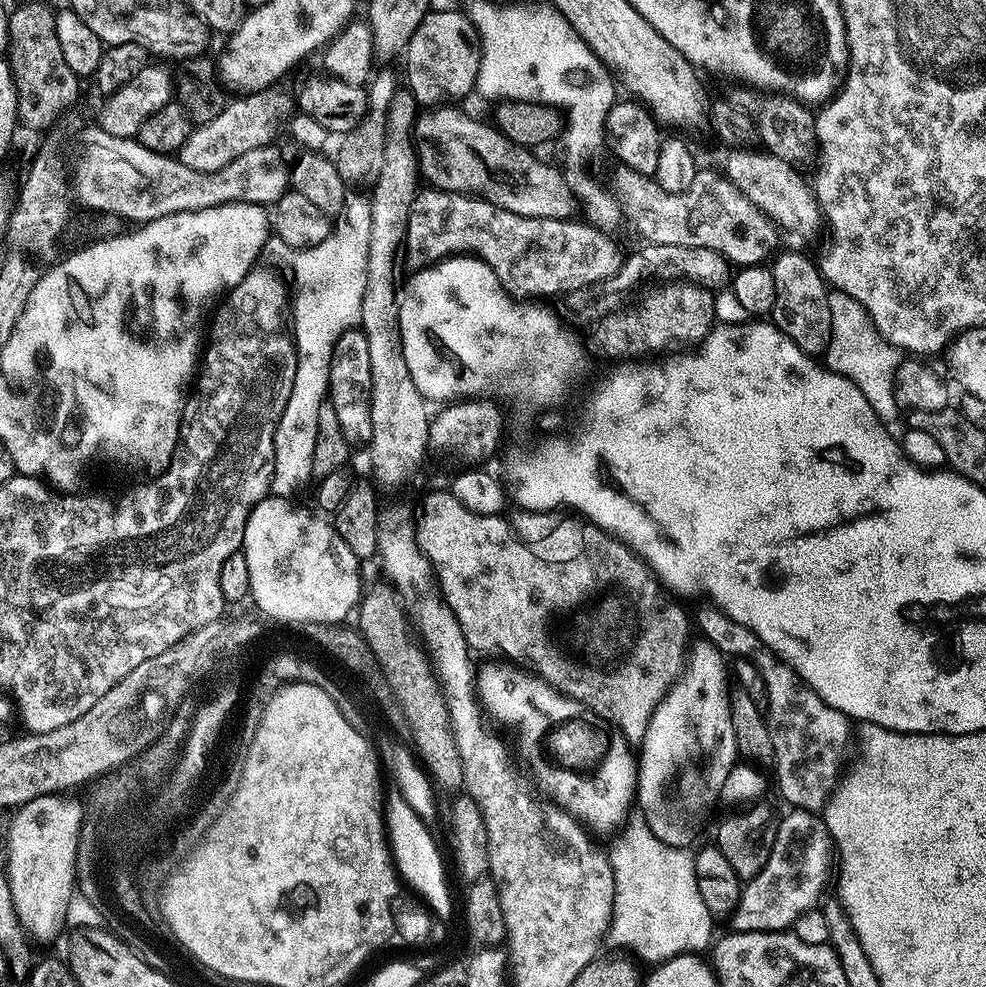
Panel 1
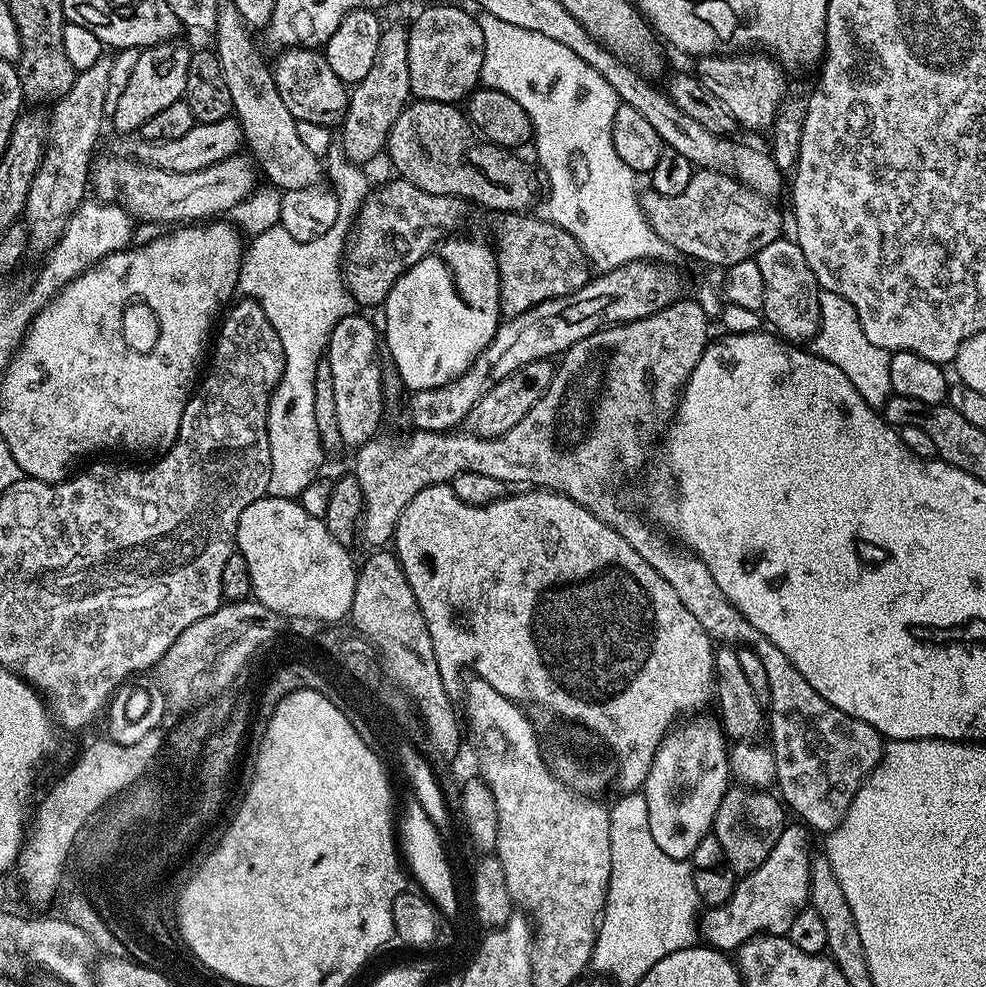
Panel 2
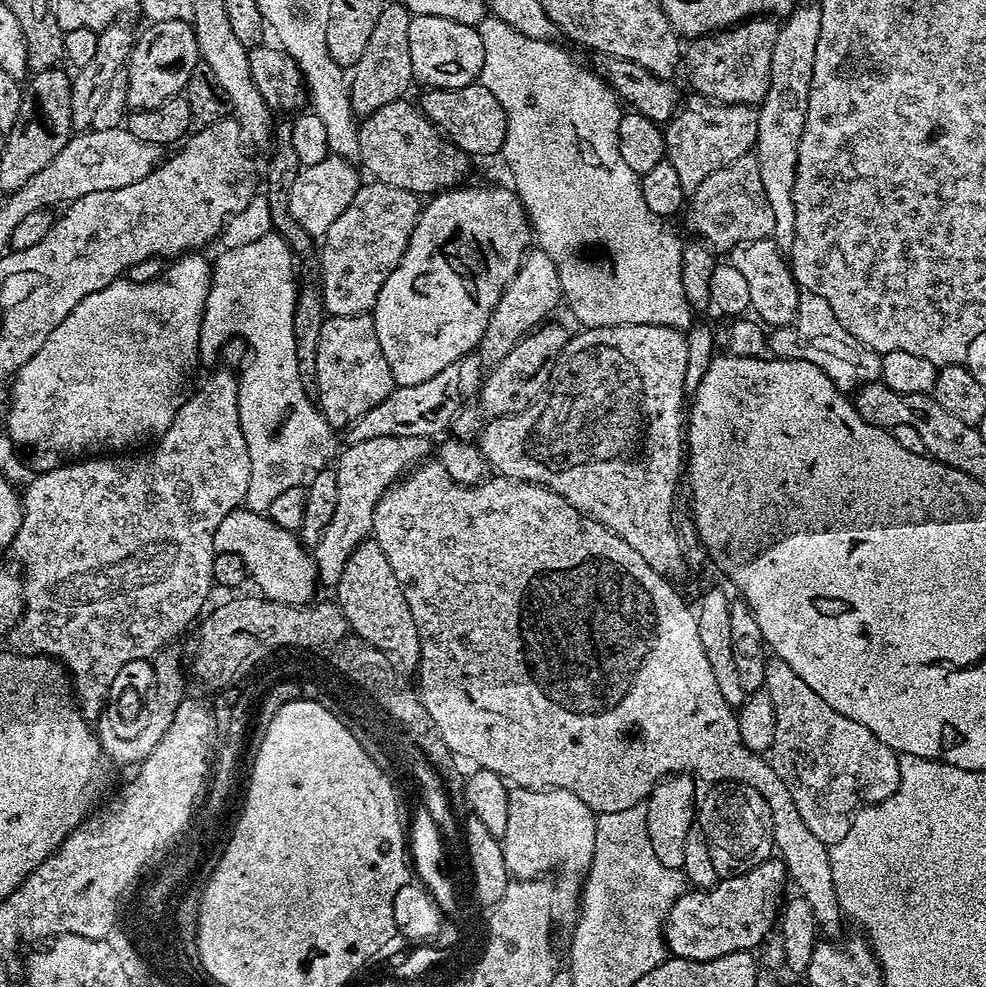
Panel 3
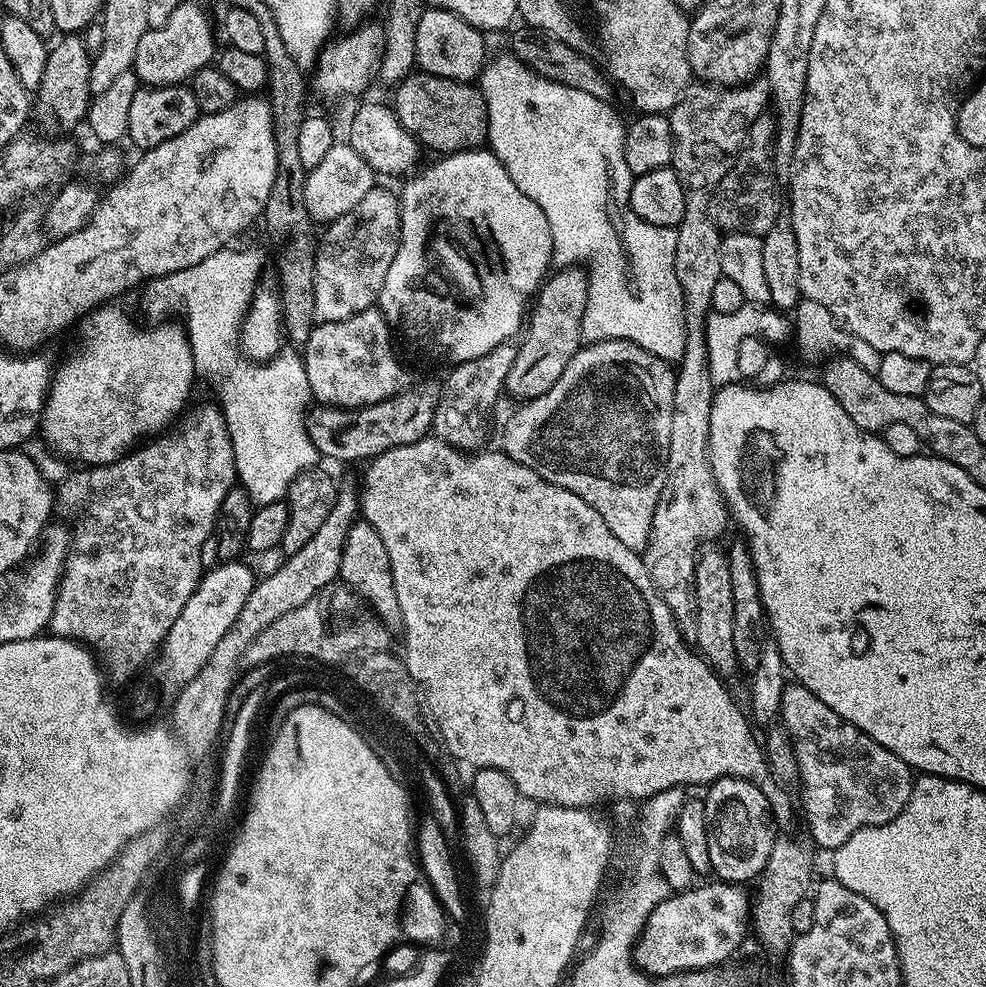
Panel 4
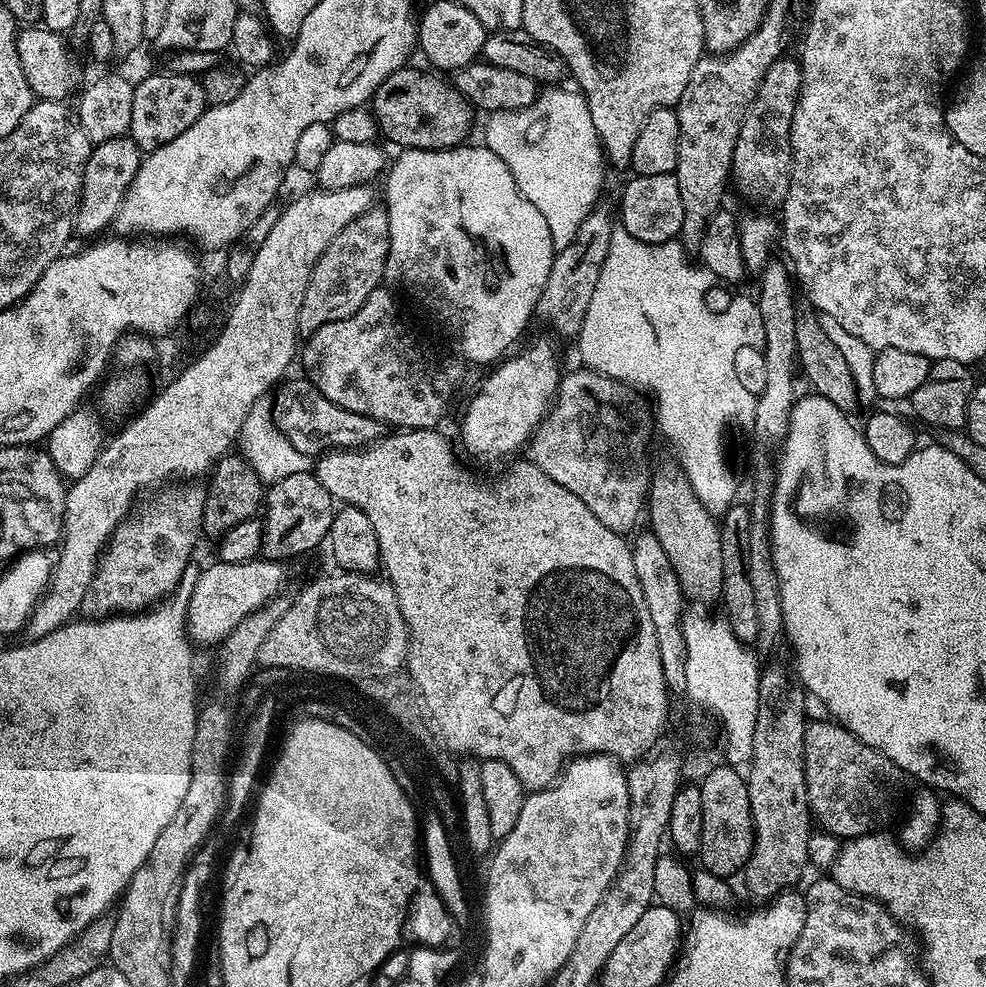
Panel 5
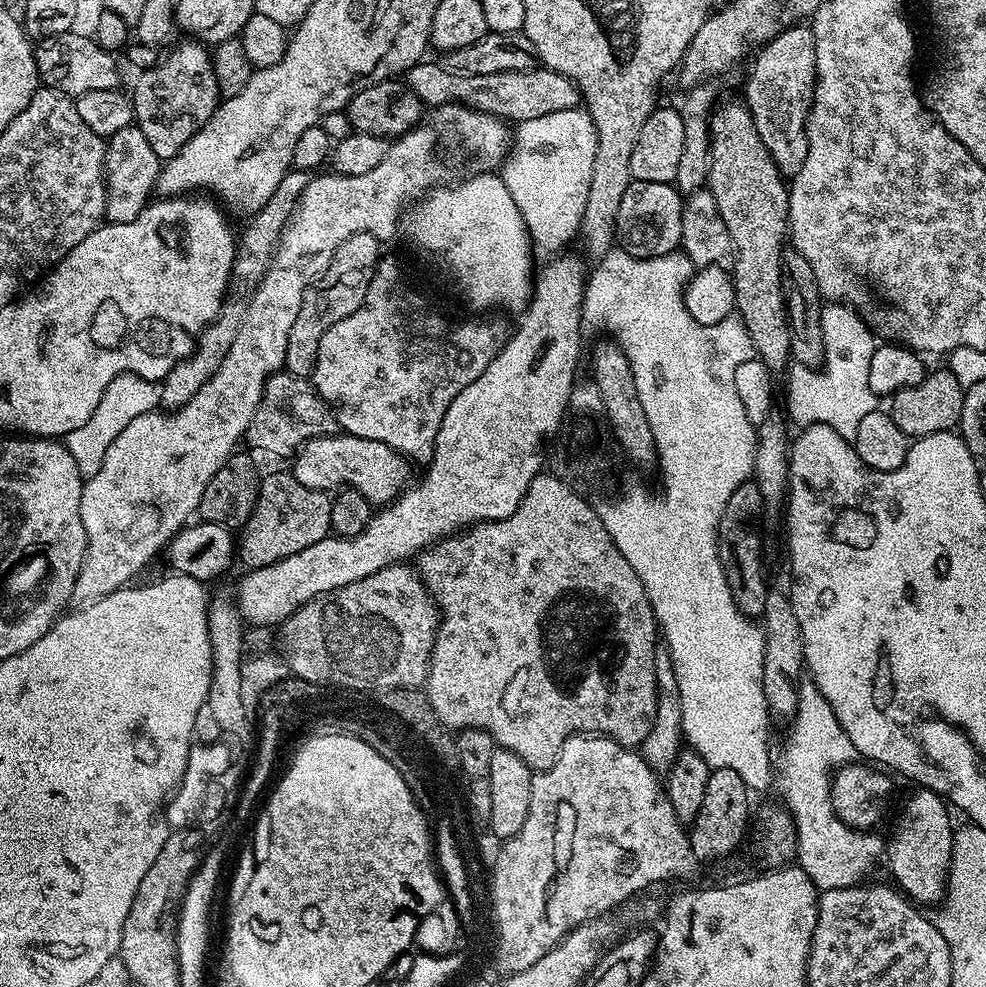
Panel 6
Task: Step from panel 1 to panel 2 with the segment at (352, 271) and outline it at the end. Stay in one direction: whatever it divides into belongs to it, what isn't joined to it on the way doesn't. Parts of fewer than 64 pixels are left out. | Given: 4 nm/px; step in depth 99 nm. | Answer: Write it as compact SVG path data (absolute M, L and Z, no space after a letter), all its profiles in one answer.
M333 146L326 157L326 176L336 180L334 191L338 198L338 218L334 218L334 226L322 234L322 238L314 238L310 242L298 242L290 238L290 233L279 223L272 229L251 237L245 247L240 262L238 292L241 297L255 300L260 305L264 316L275 330L276 337L284 351L284 373L276 384L276 388L268 397L268 449L270 450L270 476L267 495L286 498L298 498L306 486L317 479L320 463L326 459L322 442L318 438L318 425L314 422L314 378L316 365L320 363L328 347L328 339L334 326L342 318L353 315L354 301L347 284L344 282L342 257L348 243L348 234L352 230L356 213L364 205L370 185L365 169L346 158L344 149Z

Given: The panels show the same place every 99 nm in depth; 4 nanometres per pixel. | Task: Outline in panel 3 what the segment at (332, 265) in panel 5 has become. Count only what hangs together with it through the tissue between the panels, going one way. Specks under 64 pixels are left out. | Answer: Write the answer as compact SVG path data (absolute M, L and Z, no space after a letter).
M379 182L361 183L358 194L354 194L354 202L338 214L338 218L326 230L322 237L324 249L320 252L319 287L323 293L324 310L328 316L359 316L371 313L378 302L378 290L382 290L382 282L390 278L390 274L398 266L408 248L408 239L416 226L422 204L418 196L404 189Z

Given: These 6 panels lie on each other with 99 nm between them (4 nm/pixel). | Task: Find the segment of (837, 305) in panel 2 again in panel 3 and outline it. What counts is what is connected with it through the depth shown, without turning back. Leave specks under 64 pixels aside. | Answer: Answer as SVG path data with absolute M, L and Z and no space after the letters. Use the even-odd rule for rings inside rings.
M804 292L798 302L795 321L772 328L768 338L771 355L785 360L814 362L842 390L855 390L862 384L880 380L881 353L873 352L842 326L826 298ZM849 388L849 389L848 389Z

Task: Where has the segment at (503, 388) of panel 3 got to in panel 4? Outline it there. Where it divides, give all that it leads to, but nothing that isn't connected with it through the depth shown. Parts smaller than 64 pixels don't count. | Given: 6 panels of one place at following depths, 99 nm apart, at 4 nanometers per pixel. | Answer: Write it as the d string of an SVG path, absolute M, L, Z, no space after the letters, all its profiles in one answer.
M580 266L561 267L540 285L526 316L524 341L516 348L514 366L510 366L504 382L503 391L512 395L516 402L538 398L546 394L546 390L550 390L554 382L558 382L558 374L566 370L566 362L574 358L574 354L582 346L580 319L587 297L588 273Z

